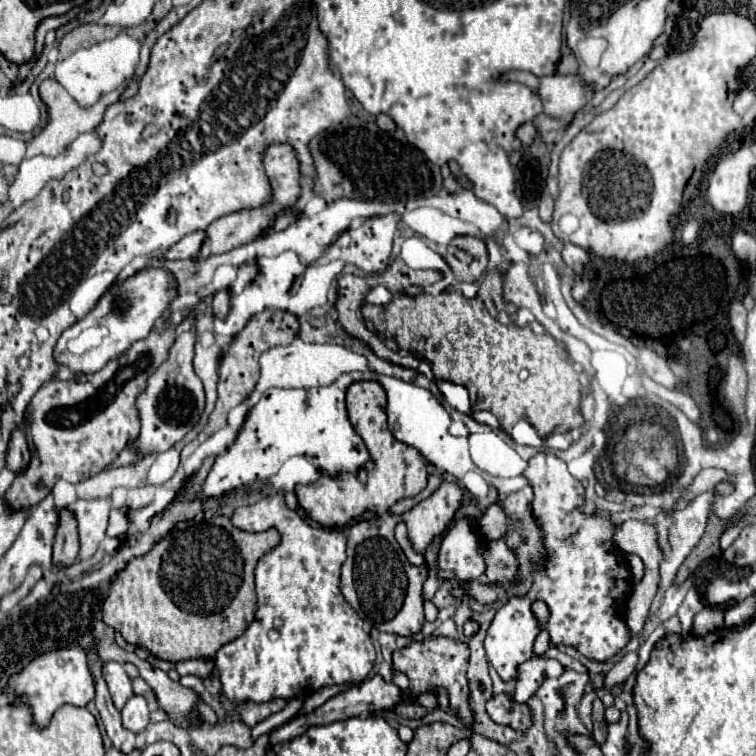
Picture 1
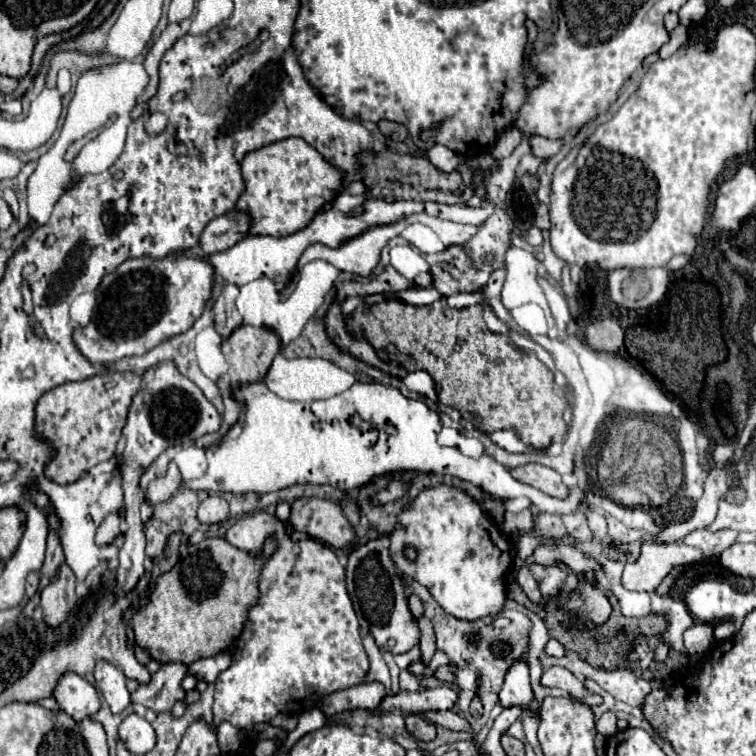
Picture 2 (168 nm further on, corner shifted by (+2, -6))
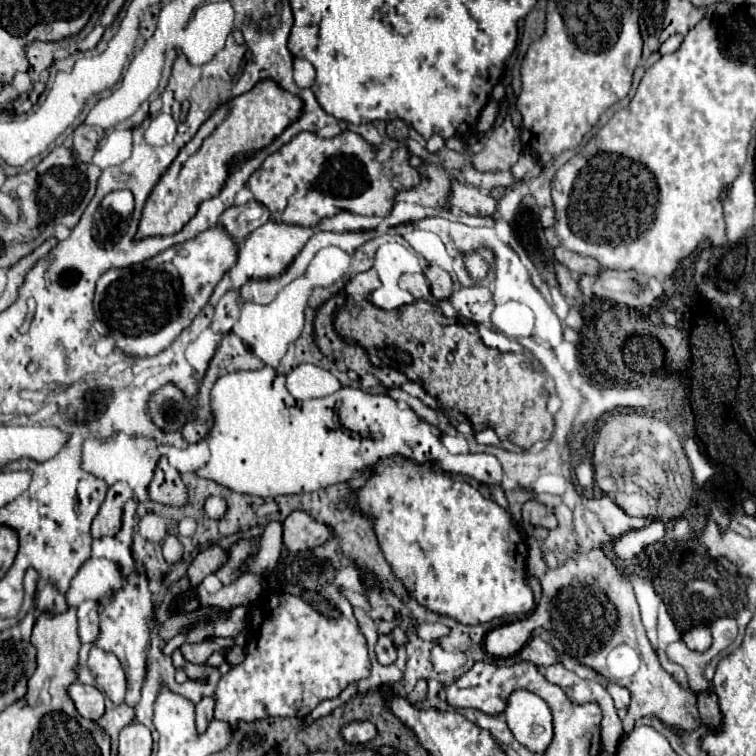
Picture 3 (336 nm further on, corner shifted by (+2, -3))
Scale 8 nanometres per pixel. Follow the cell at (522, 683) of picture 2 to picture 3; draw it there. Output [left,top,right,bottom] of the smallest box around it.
[504,690,554,752]

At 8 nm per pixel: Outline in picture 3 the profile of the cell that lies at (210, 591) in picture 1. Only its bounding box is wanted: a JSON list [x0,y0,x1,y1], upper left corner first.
[188,546,226,586]

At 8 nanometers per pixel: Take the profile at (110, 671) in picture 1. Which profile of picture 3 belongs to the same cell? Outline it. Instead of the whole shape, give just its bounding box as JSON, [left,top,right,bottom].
[86,646,126,704]

